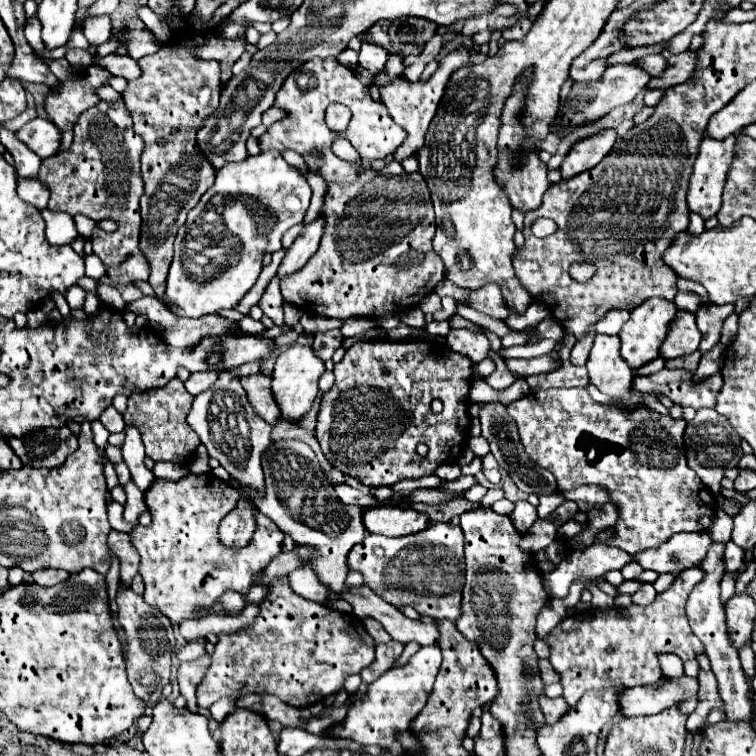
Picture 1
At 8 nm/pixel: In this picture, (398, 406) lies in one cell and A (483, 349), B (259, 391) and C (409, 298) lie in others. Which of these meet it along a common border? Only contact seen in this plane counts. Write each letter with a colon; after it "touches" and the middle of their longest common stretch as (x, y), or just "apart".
A: touches (460, 354)
B: apart
C: apart

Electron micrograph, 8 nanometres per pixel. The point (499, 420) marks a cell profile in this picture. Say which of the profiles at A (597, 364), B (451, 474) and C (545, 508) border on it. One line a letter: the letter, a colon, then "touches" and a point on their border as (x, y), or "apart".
A: apart
B: apart
C: touches (548, 494)

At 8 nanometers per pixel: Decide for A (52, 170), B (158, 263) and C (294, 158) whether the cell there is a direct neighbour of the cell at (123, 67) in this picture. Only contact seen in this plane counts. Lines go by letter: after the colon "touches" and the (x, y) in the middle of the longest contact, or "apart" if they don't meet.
A: apart
B: touches (139, 71)
C: apart

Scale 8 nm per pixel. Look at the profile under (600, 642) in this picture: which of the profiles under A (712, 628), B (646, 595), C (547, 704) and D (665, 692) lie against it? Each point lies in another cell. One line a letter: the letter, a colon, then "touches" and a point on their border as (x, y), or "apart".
A: touches (686, 613)
B: touches (645, 604)
C: touches (565, 700)
D: touches (644, 684)

